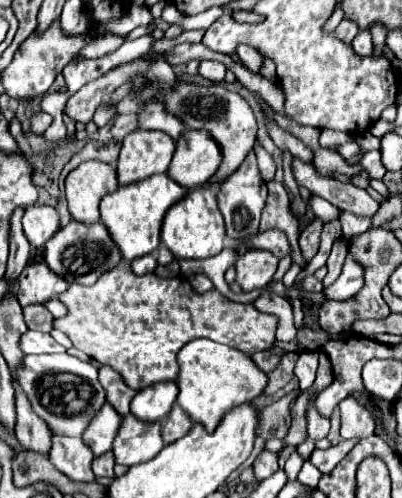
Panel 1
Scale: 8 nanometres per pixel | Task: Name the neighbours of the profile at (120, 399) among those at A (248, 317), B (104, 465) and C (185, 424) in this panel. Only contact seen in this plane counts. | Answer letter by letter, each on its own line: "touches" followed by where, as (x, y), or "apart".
A: touches (120, 376)
B: apart
C: apart

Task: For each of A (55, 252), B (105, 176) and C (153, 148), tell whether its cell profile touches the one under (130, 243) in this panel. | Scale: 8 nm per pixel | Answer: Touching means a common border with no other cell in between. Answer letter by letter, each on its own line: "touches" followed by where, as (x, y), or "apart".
A: touches (111, 239)
B: touches (100, 201)
C: touches (142, 179)

